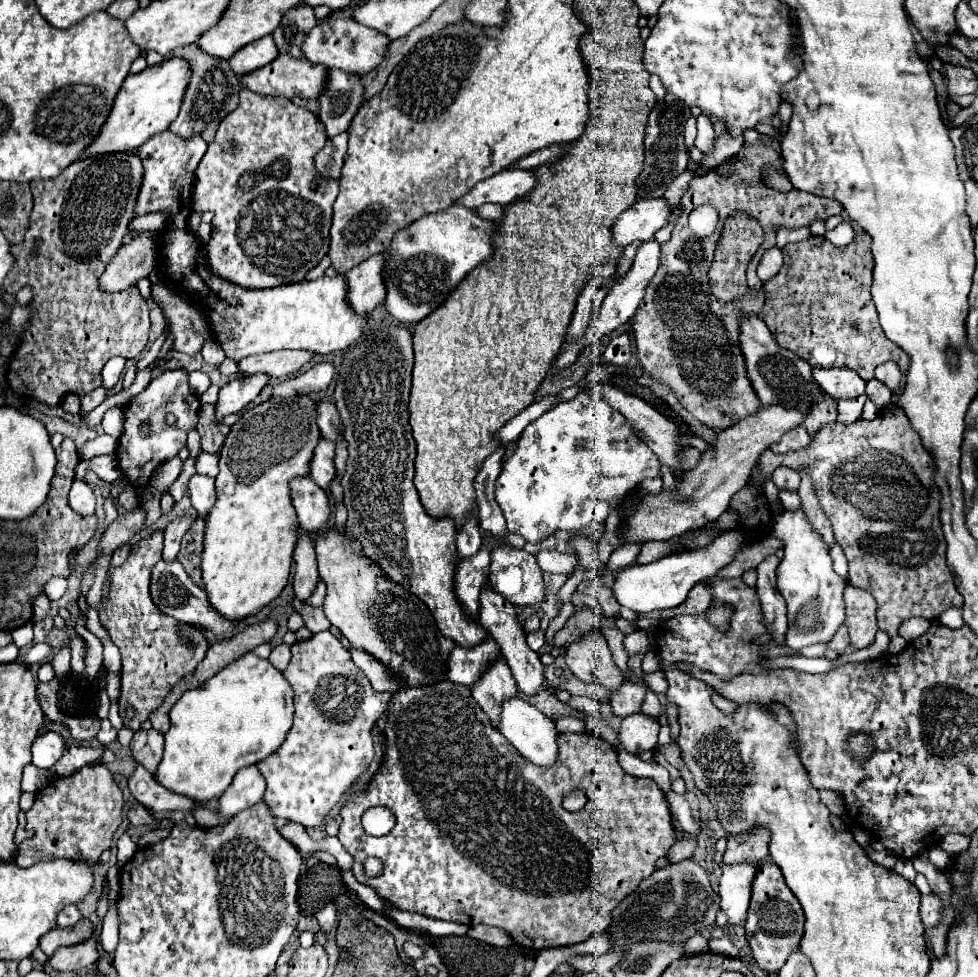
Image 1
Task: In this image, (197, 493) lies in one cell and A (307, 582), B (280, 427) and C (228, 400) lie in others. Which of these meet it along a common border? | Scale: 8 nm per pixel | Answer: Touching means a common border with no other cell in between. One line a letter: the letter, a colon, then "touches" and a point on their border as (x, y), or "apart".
A: apart
B: touches (215, 500)
C: apart

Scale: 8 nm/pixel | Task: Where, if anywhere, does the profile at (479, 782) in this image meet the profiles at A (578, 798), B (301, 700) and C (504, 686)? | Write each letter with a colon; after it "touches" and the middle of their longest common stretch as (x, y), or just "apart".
A: touches (570, 794)
B: touches (388, 703)
C: touches (482, 709)

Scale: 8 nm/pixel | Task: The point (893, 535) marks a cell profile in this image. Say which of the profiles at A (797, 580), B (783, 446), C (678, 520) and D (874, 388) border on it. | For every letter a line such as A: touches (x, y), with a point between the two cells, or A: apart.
A: touches (819, 500)
B: touches (790, 451)
C: touches (762, 453)
D: touches (886, 405)

